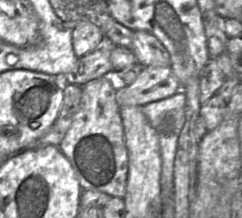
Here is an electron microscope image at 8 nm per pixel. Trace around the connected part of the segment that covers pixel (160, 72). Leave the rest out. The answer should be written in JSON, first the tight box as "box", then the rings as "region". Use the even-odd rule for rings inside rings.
{"box":[116,67,181,107],"region":[[[144,67],[129,85],[117,84],[116,102],[119,107],[143,107],[149,103],[168,98],[181,89],[171,67]]]}

